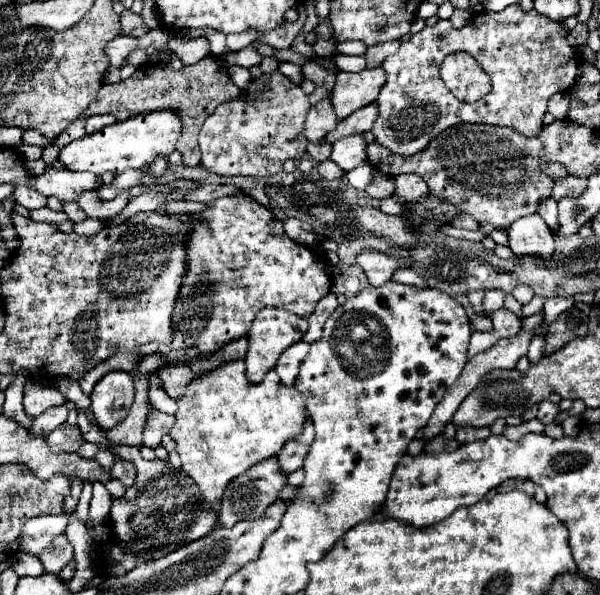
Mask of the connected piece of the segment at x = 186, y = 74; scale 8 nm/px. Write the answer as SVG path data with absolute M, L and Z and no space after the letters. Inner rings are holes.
M205 56L201 62L193 66L183 66L181 70L175 70L171 64L167 66L141 66L135 70L135 74L123 82L117 84L103 84L99 90L99 96L95 102L87 108L87 112L80 116L62 132L55 140L54 144L44 148L42 160L50 165L58 159L59 150L73 140L80 139L86 135L84 130L85 116L89 114L115 114L117 120L127 120L129 116L149 112L149 110L163 110L163 108L173 108L181 110L183 118L183 134L181 134L181 154L185 160L185 166L197 166L199 164L199 146L197 146L197 136L199 130L205 122L205 118L223 102L229 102L239 96L239 88L231 80L223 58L217 56ZM105 94L105 96L101 96ZM101 98L101 100L99 100Z

